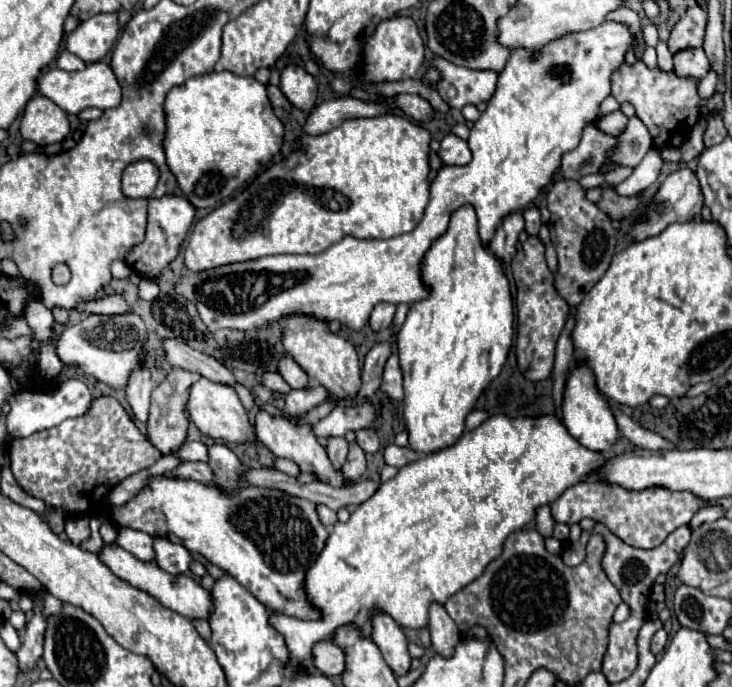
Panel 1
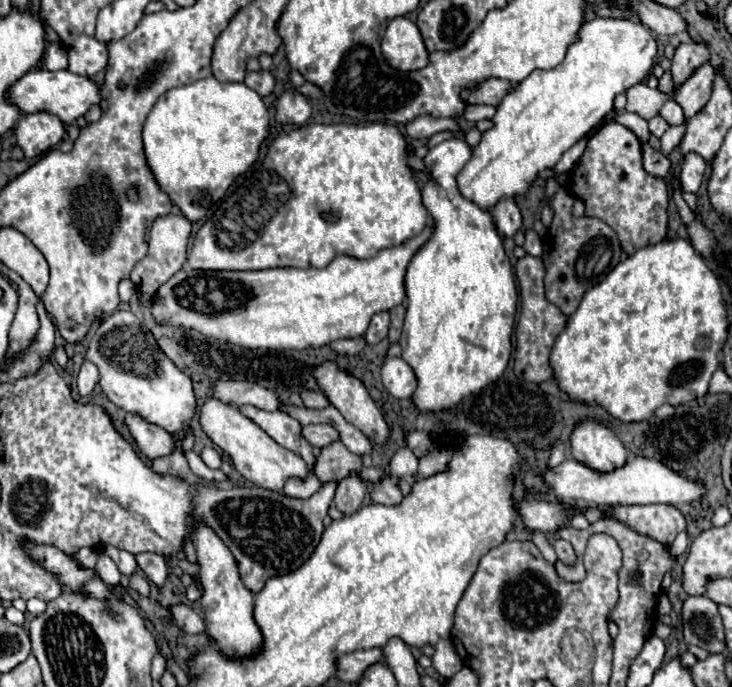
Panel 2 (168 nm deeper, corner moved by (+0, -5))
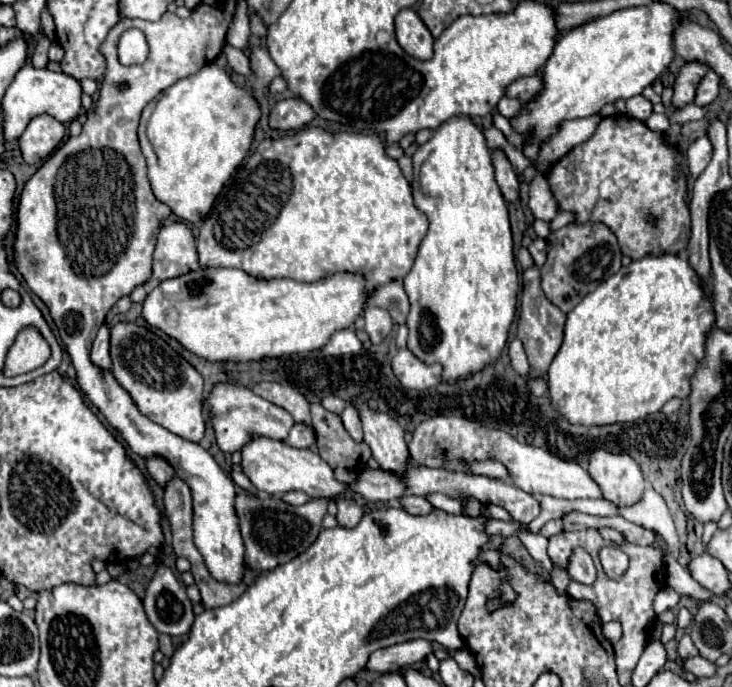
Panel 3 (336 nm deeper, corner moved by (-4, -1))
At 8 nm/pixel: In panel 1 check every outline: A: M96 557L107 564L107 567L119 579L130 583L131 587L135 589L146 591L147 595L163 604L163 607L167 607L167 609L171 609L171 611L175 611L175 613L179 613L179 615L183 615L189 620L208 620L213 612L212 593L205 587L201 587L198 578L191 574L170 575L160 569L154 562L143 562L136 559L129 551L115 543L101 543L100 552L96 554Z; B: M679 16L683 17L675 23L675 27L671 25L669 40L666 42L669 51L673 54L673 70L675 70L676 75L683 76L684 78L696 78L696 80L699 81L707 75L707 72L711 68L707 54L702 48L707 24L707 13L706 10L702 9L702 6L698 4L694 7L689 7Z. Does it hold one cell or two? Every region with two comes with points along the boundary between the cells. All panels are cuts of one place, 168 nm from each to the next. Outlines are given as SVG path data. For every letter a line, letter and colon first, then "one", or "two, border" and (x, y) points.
A: one
B: two, border (701, 47), (688, 46), (685, 49), (677, 50), (673, 54)

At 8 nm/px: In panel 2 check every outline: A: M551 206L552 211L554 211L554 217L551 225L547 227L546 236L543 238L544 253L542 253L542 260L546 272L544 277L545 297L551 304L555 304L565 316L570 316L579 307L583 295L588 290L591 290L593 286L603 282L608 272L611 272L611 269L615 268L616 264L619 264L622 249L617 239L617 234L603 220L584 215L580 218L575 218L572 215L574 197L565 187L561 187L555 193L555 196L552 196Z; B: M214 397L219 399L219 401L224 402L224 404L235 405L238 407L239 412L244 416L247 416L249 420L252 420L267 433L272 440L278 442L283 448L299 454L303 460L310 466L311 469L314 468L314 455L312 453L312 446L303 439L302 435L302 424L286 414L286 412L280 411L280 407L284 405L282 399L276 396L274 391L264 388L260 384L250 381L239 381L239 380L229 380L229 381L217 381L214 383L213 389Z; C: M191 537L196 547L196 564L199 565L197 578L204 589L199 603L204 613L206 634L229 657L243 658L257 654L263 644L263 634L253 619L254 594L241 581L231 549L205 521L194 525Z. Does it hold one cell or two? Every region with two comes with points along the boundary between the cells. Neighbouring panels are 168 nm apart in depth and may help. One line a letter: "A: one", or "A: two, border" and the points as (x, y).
A: one
B: two, border (237, 406), (250, 403), (269, 411), (279, 411)
C: one

